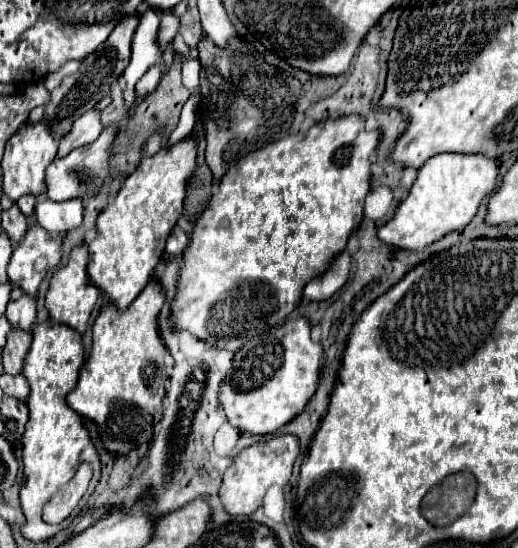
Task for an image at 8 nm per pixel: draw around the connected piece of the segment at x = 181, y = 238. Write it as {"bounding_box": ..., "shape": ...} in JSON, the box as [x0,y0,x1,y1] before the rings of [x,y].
{"bounding_box":[166,225,188,255],"shape":[[[176,225],[172,229],[172,235],[166,241],[166,253],[168,255],[180,255],[188,245],[188,235],[180,229],[180,225]]]}

